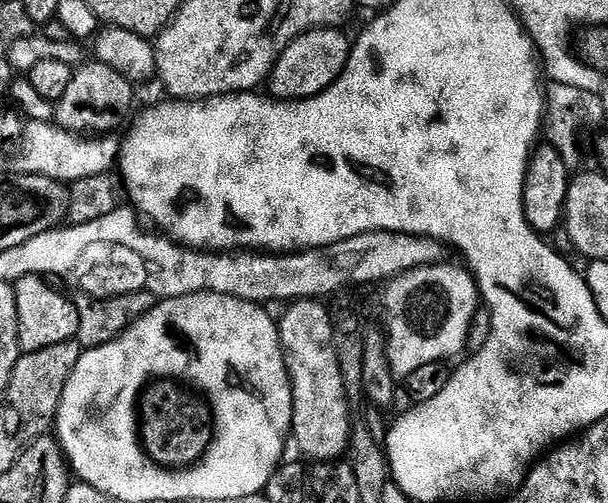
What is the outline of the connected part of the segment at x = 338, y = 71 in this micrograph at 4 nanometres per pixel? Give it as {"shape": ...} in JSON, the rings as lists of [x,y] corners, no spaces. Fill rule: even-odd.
{"shape":[[[319,27],[301,33],[279,56],[274,70],[270,72],[269,92],[279,101],[302,101],[305,97],[323,93],[344,72],[346,64],[350,62],[352,41],[342,32],[343,30],[338,27]]]}

